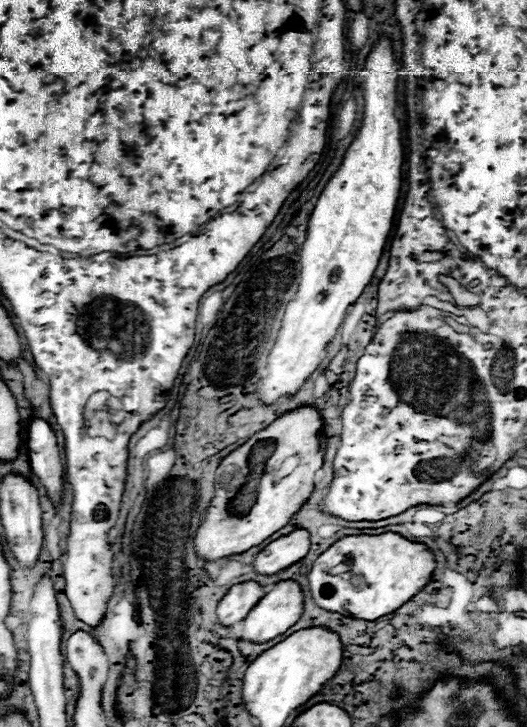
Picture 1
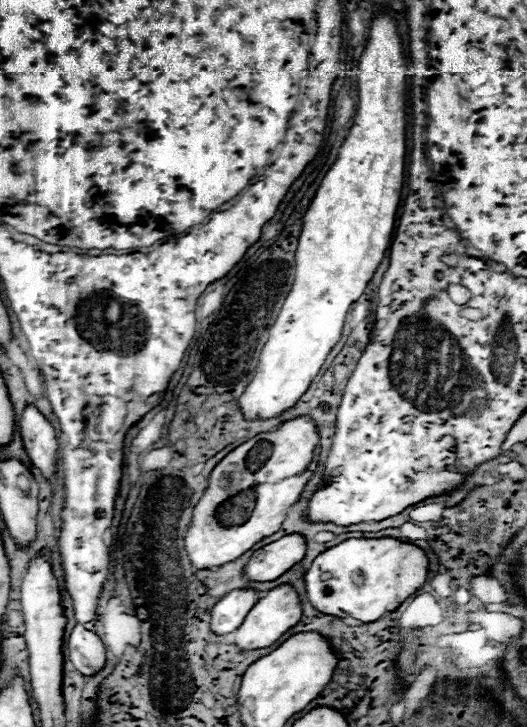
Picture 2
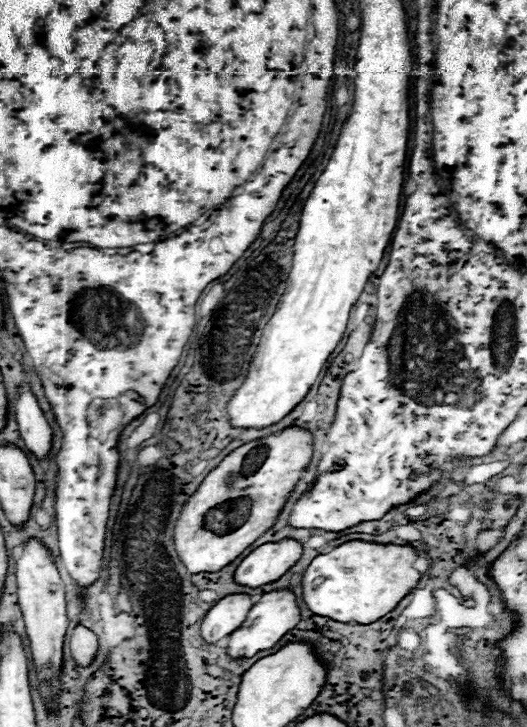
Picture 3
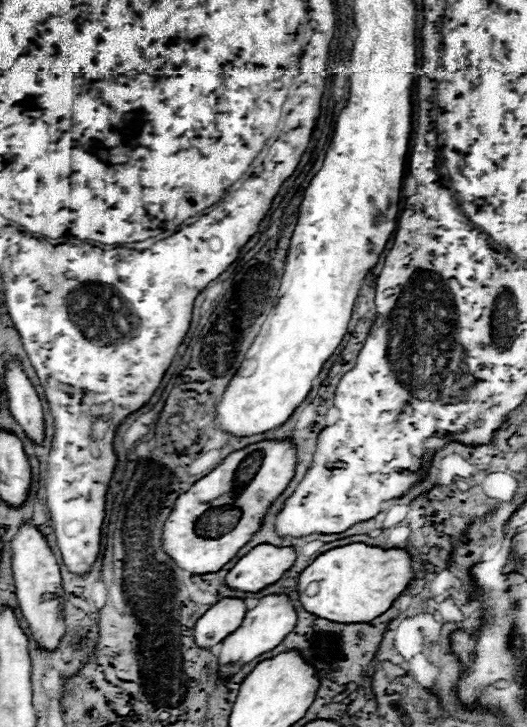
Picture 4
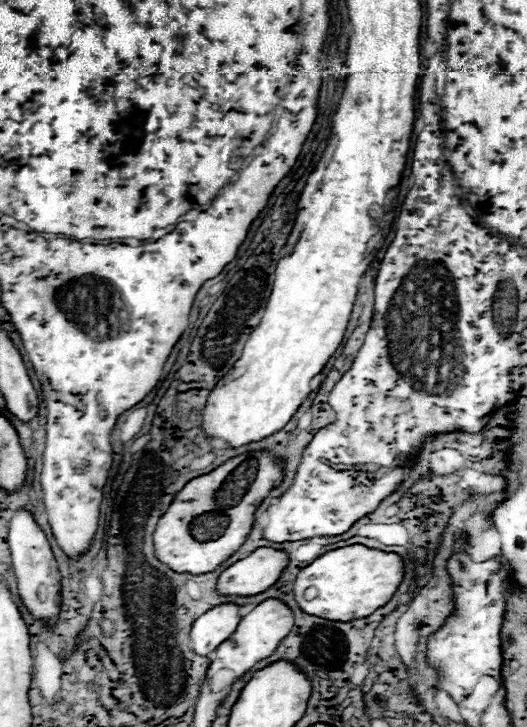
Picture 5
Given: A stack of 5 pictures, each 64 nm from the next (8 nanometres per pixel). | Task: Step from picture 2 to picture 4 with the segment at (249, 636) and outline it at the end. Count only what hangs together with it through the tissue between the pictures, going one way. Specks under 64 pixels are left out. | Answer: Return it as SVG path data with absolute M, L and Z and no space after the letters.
M268 594L264 598L260 598L258 606L248 610L240 628L236 632L232 632L232 636L226 636L220 648L220 672L224 676L232 676L240 670L242 664L252 662L256 656L270 652L272 648L276 648L286 634L290 634L294 630L298 622L298 614L292 606L292 600L286 594Z

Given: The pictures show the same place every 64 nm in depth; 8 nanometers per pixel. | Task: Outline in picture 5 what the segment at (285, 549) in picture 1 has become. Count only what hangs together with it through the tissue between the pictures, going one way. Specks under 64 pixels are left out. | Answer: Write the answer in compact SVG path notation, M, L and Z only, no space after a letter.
M256 548L220 574L218 594L256 596L282 576L282 570L288 566L288 562L290 558L284 550Z

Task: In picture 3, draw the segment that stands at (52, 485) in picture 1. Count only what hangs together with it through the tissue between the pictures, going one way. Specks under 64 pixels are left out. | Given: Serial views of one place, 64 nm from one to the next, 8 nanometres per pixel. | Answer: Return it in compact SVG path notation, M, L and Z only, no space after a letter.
M30 390L18 396L14 414L28 452L32 452L38 460L46 460L52 450L52 428Z

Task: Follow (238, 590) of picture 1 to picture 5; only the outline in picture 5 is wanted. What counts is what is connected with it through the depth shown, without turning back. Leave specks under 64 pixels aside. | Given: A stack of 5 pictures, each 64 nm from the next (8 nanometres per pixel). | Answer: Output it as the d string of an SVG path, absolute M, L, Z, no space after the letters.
M226 602L218 604L206 614L202 614L190 630L192 650L200 656L208 656L218 644L228 640L240 624L240 606Z

